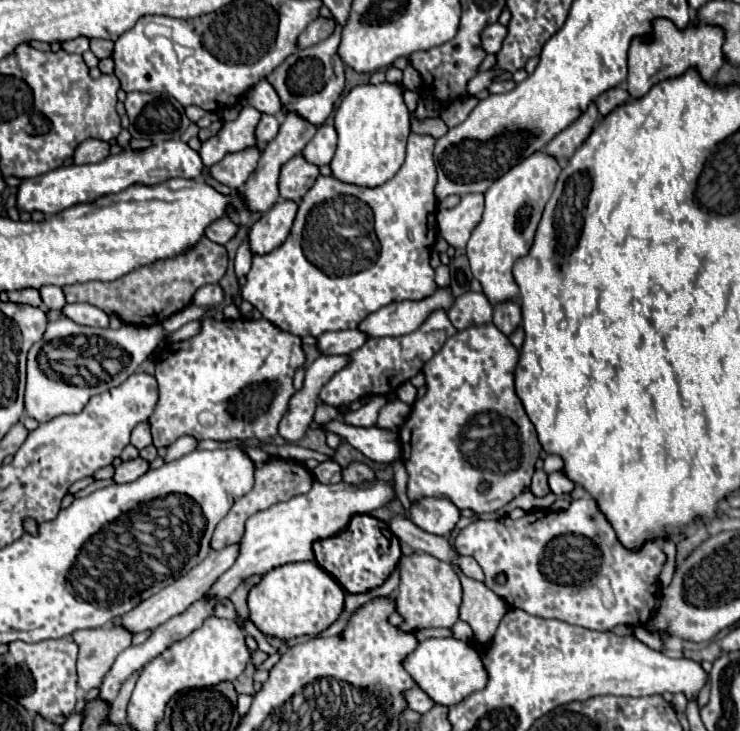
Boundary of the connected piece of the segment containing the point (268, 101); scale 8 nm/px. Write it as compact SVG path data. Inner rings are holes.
M262 79L258 85L254 85L246 97L244 97L244 105L252 105L256 107L260 113L268 113L268 115L278 115L282 111L282 103L280 97L276 95L274 87Z

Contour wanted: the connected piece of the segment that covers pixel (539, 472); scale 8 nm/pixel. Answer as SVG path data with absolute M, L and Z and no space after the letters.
M536 469L534 471L534 477L532 477L532 485L530 485L530 491L538 497L544 497L550 493L548 489L548 475L544 469Z

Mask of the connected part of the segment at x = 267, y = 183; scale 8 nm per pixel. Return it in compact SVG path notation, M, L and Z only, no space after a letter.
M288 111L282 119L280 131L276 135L276 139L272 139L270 143L266 143L264 153L260 157L260 163L256 167L256 171L250 175L250 179L242 185L242 193L244 193L244 201L246 207L250 211L268 211L278 199L280 199L280 191L278 191L278 179L280 179L280 169L286 161L290 161L294 155L298 155L306 143L312 139L312 135L316 133L316 125L308 123L304 117L296 115L294 111Z

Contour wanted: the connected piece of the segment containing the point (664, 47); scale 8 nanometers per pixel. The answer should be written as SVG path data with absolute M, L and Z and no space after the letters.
M658 17L652 21L652 31L646 35L638 35L630 43L628 51L628 79L626 89L632 97L642 97L650 91L652 85L682 75L686 69L696 67L704 81L712 81L718 69L724 63L724 29L716 25L698 25L688 23L688 27L678 29L670 19Z

